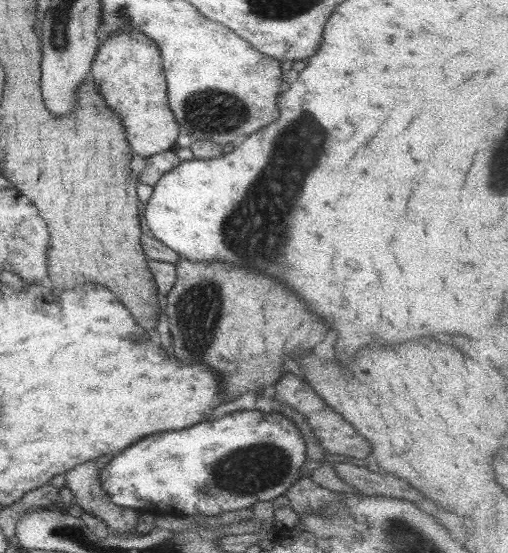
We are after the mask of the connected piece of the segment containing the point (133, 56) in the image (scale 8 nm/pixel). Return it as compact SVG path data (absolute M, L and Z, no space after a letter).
M125 28L101 38L90 72L93 75L92 84L103 102L120 115L124 137L133 155L145 159L175 148L175 138L181 128L171 116L161 55L152 40L134 28Z

